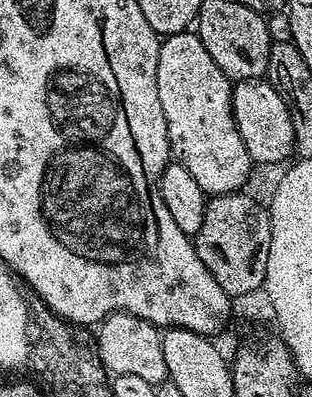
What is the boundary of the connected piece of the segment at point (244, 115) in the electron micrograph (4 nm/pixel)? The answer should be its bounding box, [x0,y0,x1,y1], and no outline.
[231,79,295,165]

